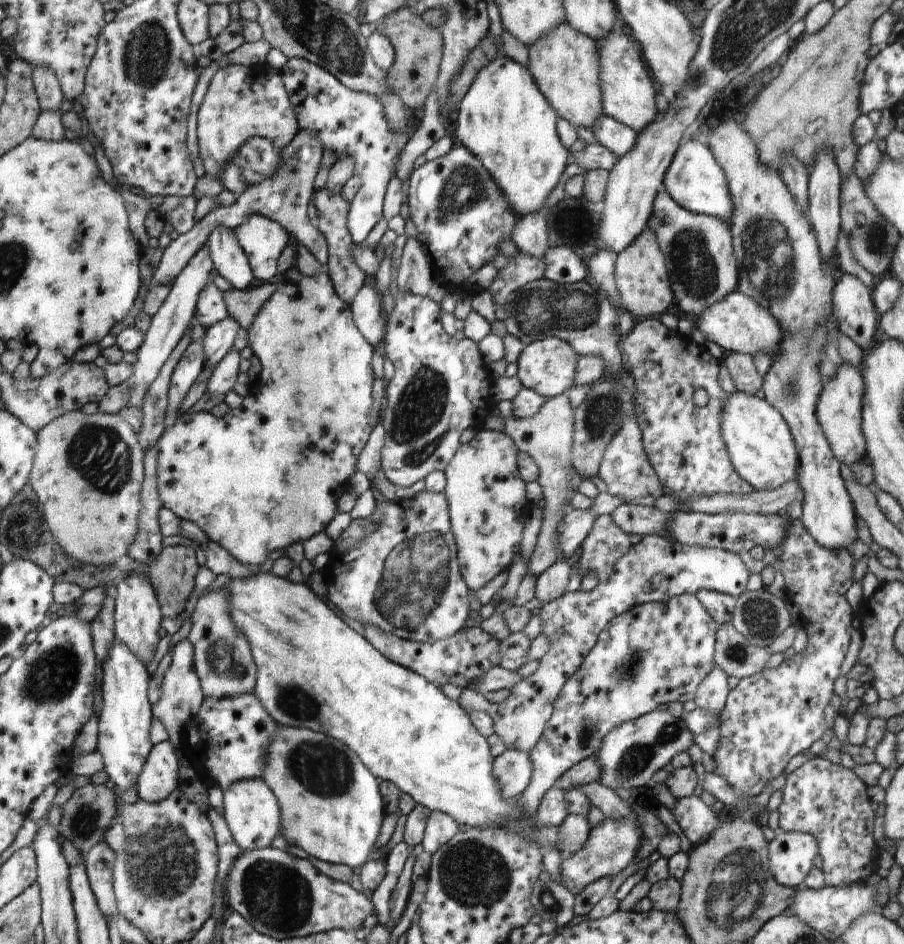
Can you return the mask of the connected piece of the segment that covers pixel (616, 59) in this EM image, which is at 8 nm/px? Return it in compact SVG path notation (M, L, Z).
M618 16L614 28L604 38L596 40L598 58L600 58L602 109L606 116L640 133L658 116L659 111L655 98L659 88L641 57L640 48L634 37L624 32L626 27Z

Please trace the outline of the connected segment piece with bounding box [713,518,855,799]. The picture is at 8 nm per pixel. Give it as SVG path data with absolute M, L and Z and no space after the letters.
M790 519L784 542L772 548L780 560L780 572L786 581L786 601L800 608L804 621L802 627L808 636L808 646L804 654L794 654L776 668L764 668L761 673L739 680L738 686L732 689L726 700L726 706L720 714L720 744L716 748L714 773L726 778L734 794L746 794L750 799L761 794L763 788L784 772L789 761L796 755L811 748L814 742L828 733L824 720L824 709L832 698L834 683L840 676L842 662L851 643L851 634L855 628L852 621L855 617L845 598L853 586L854 558L847 550L828 550L814 541L804 529L800 519Z

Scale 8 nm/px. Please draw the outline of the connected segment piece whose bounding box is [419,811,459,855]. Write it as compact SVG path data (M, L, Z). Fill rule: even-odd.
M438 811L431 812L419 850L434 854L440 846L452 840L452 836L458 832L458 826L459 824L452 816Z

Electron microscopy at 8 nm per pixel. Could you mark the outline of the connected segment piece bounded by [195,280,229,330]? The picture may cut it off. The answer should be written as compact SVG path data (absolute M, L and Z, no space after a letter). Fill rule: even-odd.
M210 280L208 286L200 294L199 304L196 306L197 322L206 330L227 318L227 304L224 304L224 294L211 284L214 280Z

